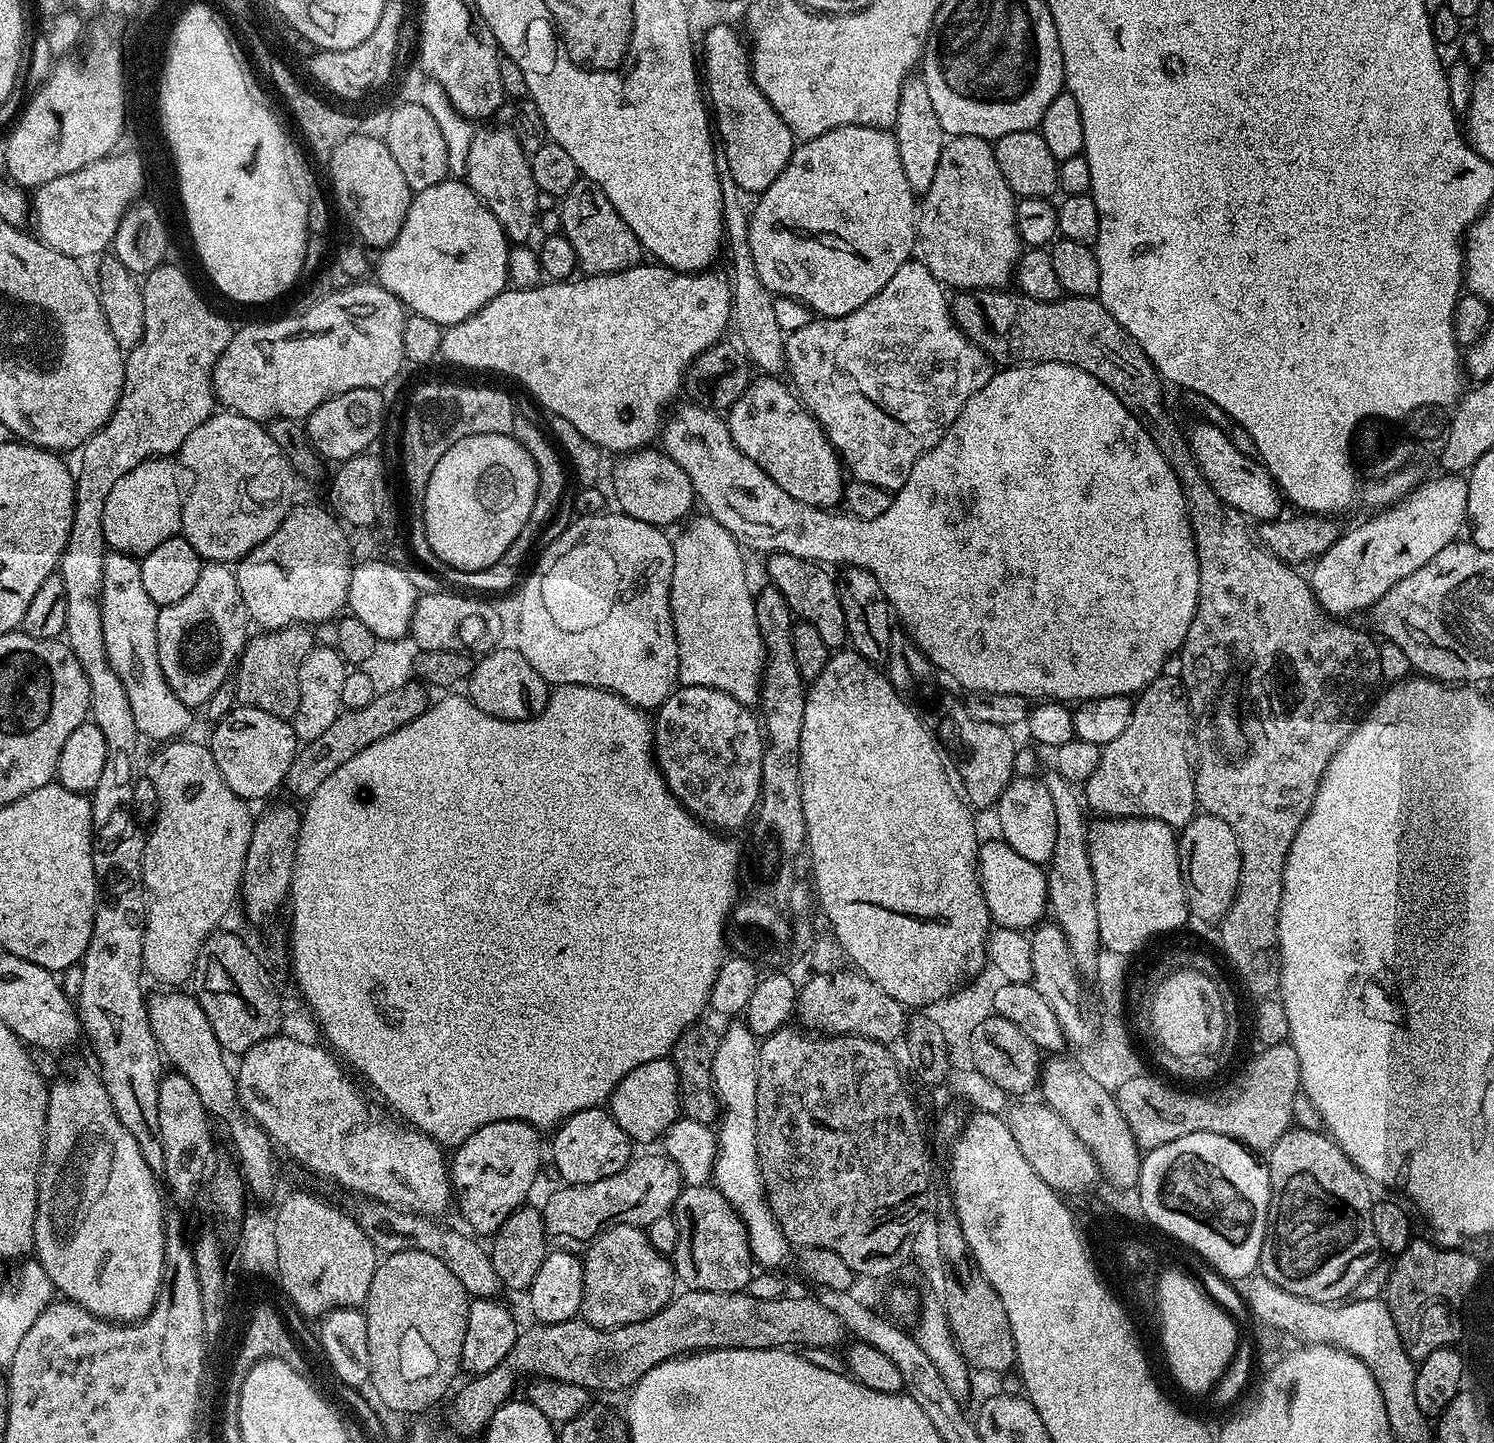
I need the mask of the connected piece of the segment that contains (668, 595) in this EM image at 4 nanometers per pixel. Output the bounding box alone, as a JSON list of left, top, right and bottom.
[518,510,680,710]

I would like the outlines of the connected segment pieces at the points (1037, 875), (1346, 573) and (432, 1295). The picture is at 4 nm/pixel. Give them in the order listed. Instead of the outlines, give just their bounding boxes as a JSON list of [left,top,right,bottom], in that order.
[[976,838,1048,930],[1310,474,1468,618],[362,1249,470,1413]]

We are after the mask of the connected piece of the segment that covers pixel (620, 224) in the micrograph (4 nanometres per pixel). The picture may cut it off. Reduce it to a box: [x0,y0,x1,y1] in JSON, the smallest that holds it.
[559,178,642,276]

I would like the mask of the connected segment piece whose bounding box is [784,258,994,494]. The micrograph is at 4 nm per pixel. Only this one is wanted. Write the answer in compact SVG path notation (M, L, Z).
M910 258L905 264L898 266L894 278L890 278L890 282L886 282L886 286L882 286L882 290L878 290L878 294L874 294L874 298L870 298L866 306L845 316L814 318L806 326L802 326L802 330L787 333L784 341L784 363L791 387L800 397L804 407L824 429L828 441L836 449L851 479L870 482L870 486L884 488L893 494L900 491L906 478L910 478L910 470L914 470L914 462L918 462L923 452L929 452L944 437L944 431L954 422L954 418L958 418L962 406L966 406L968 399L978 394L978 390L982 390L982 386L986 386L986 382L990 382L990 378L994 375L994 362L958 327L956 319L952 316L949 293L944 285L936 281L934 274L930 274L930 270L920 258Z

